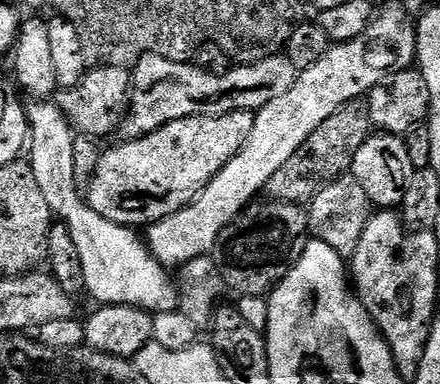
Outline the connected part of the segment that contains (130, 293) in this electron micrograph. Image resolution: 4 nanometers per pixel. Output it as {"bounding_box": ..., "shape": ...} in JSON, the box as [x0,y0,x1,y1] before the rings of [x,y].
{"bounding_box":[27,100,178,312],"shape":[[[33,100],[30,105],[27,108],[27,163],[35,174],[35,183],[43,198],[47,198],[47,206],[54,217],[67,226],[79,249],[79,258],[83,261],[84,291],[89,291],[101,306],[126,304],[157,312],[178,311],[174,277],[153,257],[148,243],[142,237],[140,240],[132,227],[95,214],[83,192],[77,188],[73,147],[76,135],[65,115],[57,109],[56,103],[49,100]]]}

